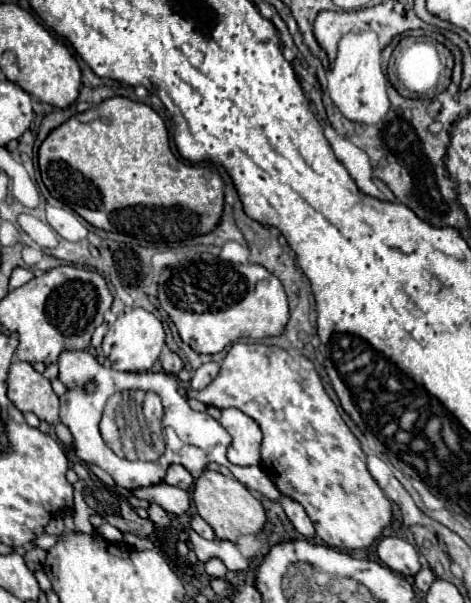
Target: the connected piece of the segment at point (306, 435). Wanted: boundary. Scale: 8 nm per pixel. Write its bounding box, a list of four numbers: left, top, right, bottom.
[188,343,390,549]

